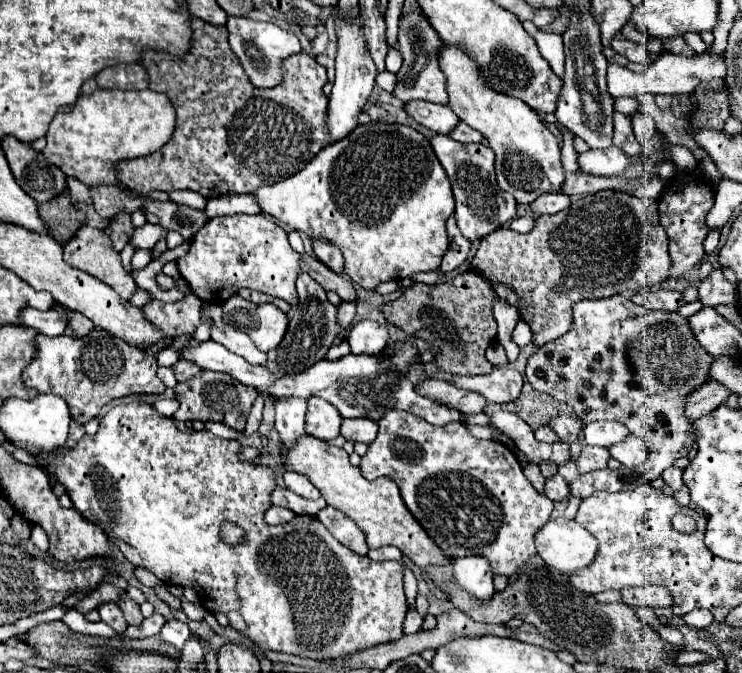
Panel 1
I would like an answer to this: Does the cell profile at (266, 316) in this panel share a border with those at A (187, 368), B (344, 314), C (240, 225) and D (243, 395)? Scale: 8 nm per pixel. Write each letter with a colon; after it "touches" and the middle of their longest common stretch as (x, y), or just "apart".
A: apart
B: apart
C: touches (227, 298)
D: apart

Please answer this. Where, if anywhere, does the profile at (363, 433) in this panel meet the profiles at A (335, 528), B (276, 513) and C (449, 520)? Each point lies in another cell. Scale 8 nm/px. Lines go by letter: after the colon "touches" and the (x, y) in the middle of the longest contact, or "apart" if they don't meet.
A: apart
B: apart
C: touches (376, 433)

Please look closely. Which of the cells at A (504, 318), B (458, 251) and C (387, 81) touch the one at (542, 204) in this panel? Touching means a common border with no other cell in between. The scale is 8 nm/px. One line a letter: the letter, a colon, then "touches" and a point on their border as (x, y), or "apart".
A: apart
B: apart
C: apart

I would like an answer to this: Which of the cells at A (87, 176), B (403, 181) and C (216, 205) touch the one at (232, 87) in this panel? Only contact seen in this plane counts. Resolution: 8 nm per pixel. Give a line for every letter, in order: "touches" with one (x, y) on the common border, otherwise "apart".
A: touches (160, 147)
B: touches (294, 173)
C: touches (230, 195)

